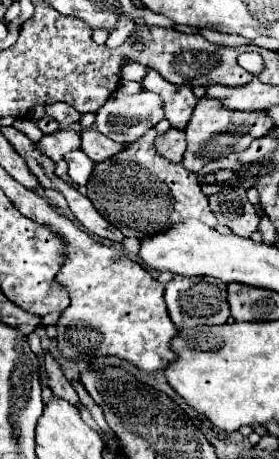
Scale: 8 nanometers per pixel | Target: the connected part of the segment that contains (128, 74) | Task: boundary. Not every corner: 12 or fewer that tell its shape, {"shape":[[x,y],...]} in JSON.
{"shape":[[135,60],[121,64],[125,80],[141,82],[145,76],[145,66]]}

